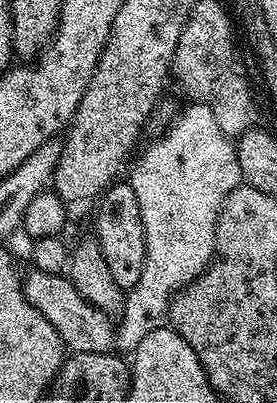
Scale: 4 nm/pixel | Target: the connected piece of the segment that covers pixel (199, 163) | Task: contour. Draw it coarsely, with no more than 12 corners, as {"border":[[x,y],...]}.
{"border":[[190,102],[137,153],[144,270],[116,328],[133,353],[214,258],[243,183],[235,141]]}

